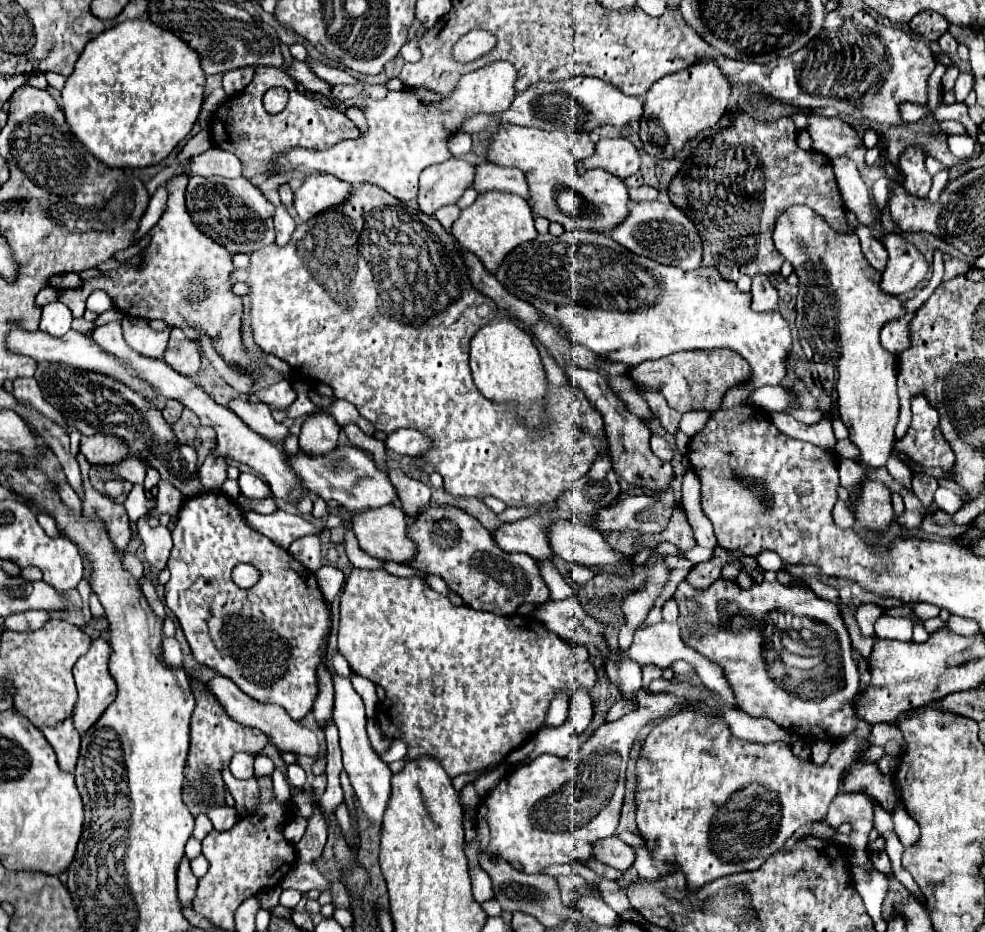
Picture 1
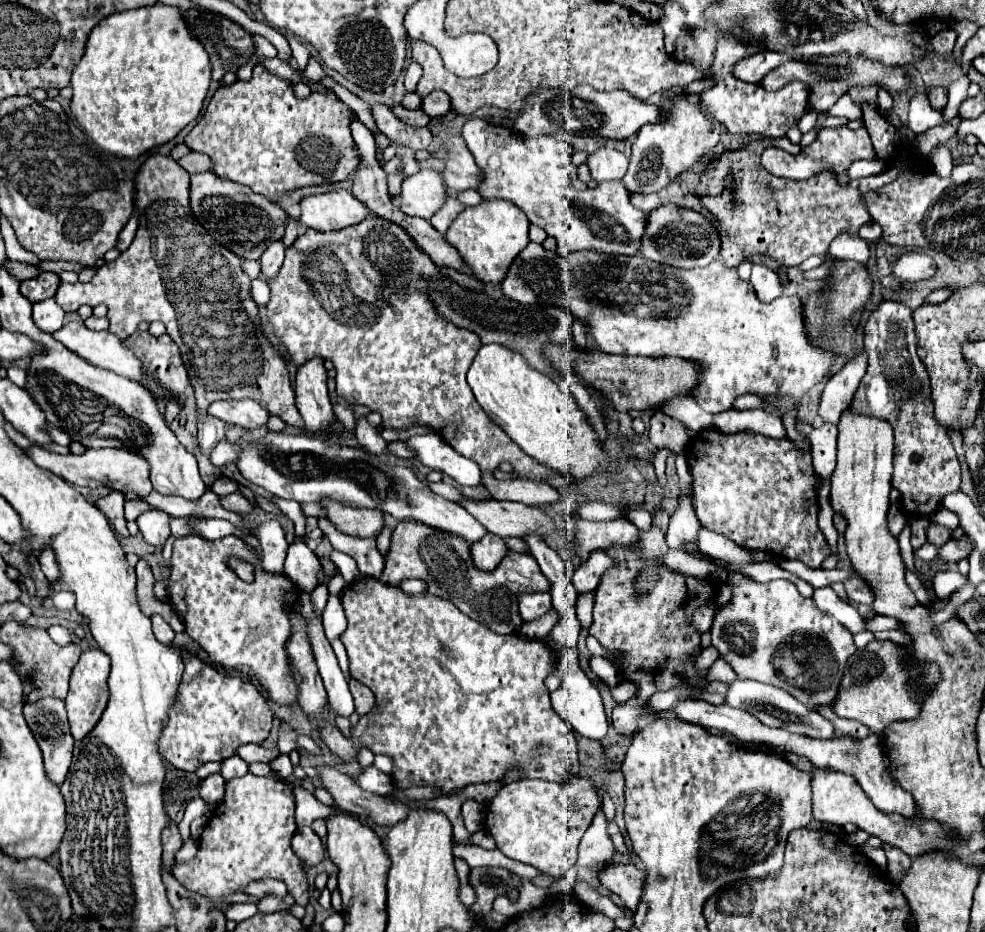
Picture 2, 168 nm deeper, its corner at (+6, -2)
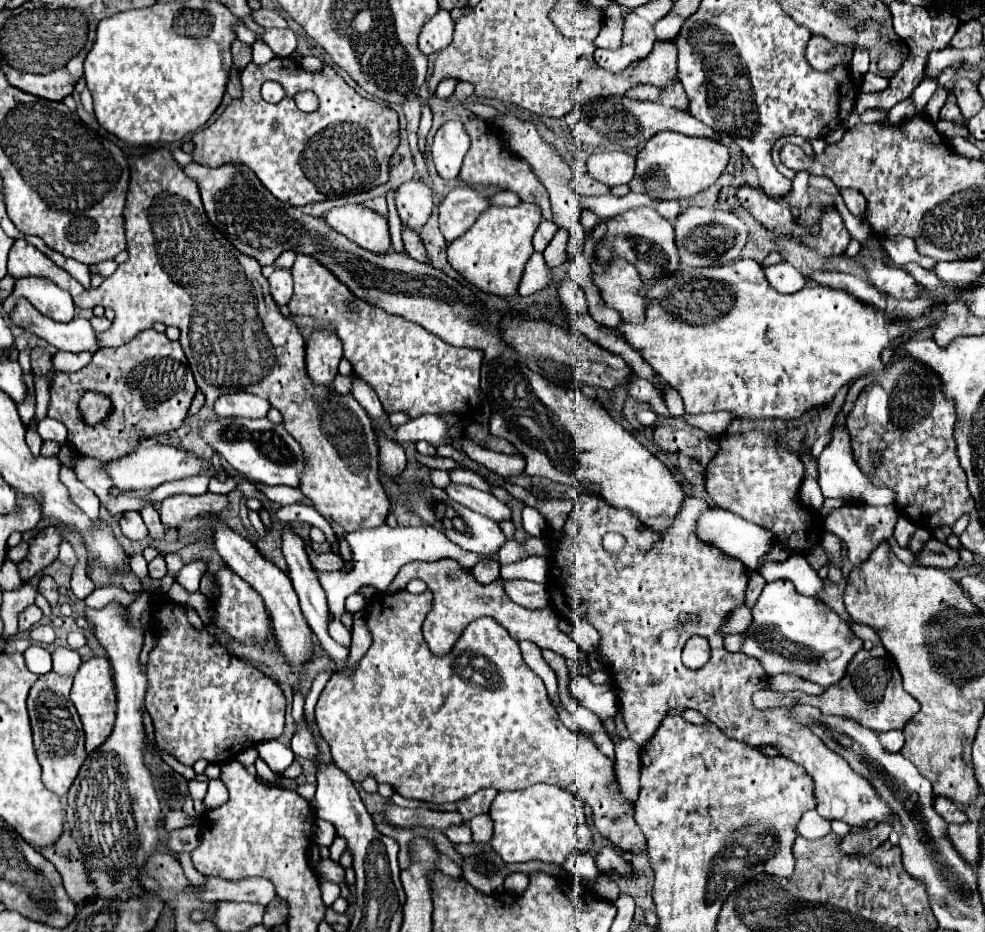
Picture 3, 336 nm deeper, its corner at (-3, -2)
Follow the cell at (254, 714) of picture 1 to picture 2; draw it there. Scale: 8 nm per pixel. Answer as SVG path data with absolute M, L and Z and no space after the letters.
M318 765L316 769L320 773L320 785L332 795L336 807L340 807L342 811L368 817L378 825L386 827L406 817L408 807L404 803L388 803L382 797L368 797L368 793L360 791L360 787L352 781L352 777L342 775L340 771L328 765Z

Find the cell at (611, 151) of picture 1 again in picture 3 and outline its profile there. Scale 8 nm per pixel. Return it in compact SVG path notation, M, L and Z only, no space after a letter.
M601 151L587 159L587 171L593 179L605 183L607 187L623 185L633 179L635 157L623 151Z

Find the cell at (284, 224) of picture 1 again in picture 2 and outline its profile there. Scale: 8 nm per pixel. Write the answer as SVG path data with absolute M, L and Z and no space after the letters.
M278 239L278 241L272 241L270 247L264 251L264 255L260 257L262 273L266 275L266 279L268 279L268 277L274 277L276 271L280 269L280 265L282 265L282 261L284 261L284 251L286 251L284 241Z

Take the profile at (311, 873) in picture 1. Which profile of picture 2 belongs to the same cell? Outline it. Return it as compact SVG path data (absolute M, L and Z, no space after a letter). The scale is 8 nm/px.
M264 879L264 881L258 881L258 883L248 885L246 893L248 893L248 895L254 895L254 897L260 897L260 899L262 899L262 897L268 897L268 895L282 899L282 897L288 895L288 887L286 887L284 881Z

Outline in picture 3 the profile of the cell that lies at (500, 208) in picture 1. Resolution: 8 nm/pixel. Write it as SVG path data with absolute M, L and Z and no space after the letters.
M533 203L517 207L489 207L473 227L447 247L449 265L461 273L471 285L499 297L515 295L527 259L533 255L533 233L541 223L541 209Z

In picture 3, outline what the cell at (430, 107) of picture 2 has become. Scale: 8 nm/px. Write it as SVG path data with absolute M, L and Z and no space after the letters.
M443 79L443 81L439 83L435 95L437 95L439 99L449 99L449 97L453 95L453 91L455 91L455 85L457 85L455 79Z

